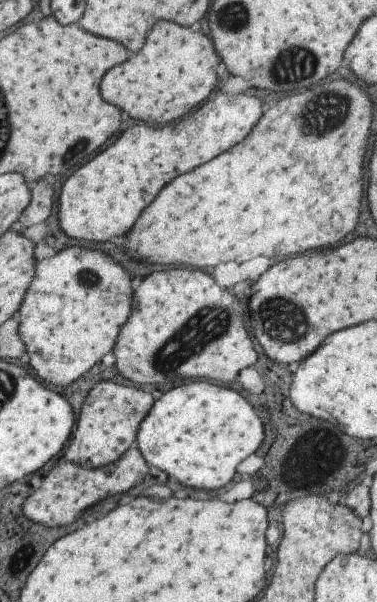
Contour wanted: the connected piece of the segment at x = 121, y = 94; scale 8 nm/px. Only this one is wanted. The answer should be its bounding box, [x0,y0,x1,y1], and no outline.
[99,21,219,125]

